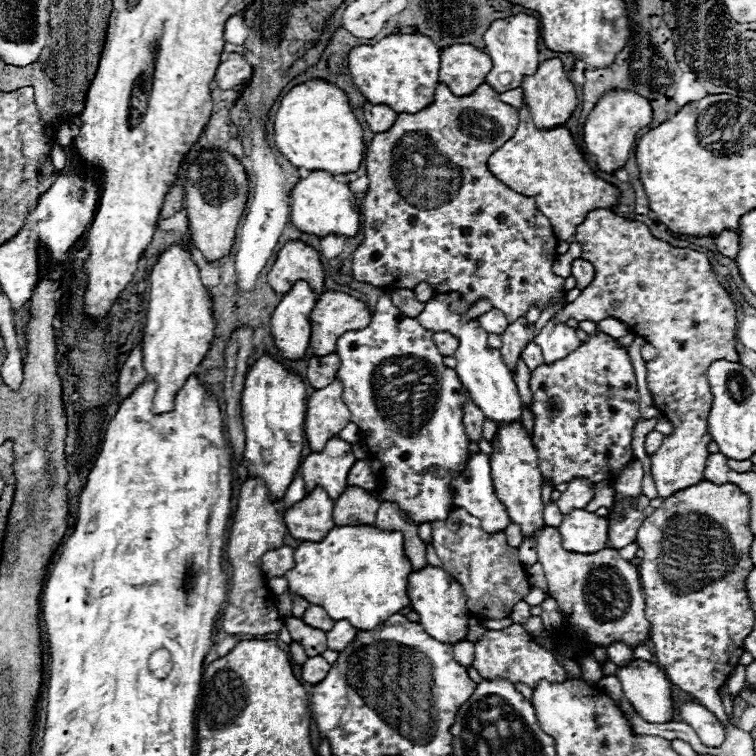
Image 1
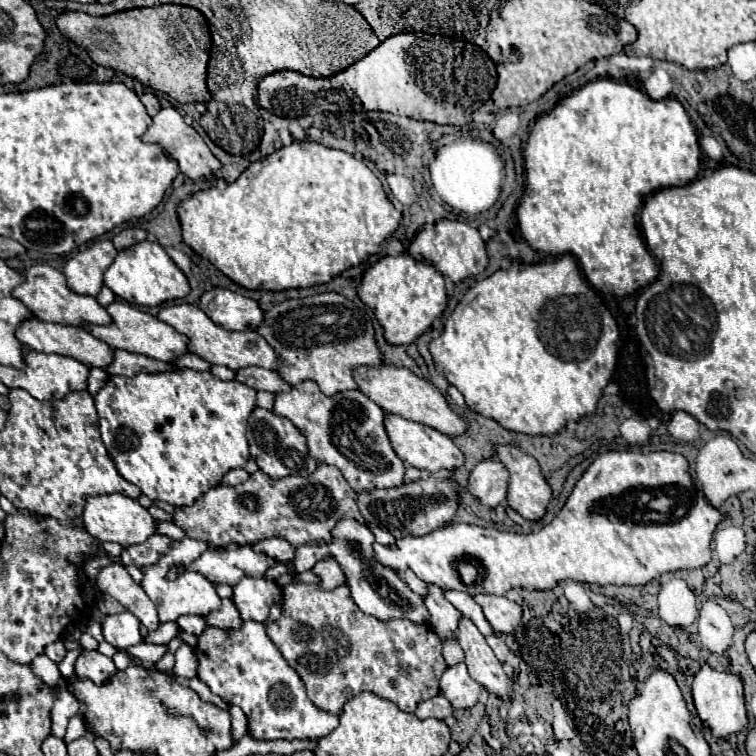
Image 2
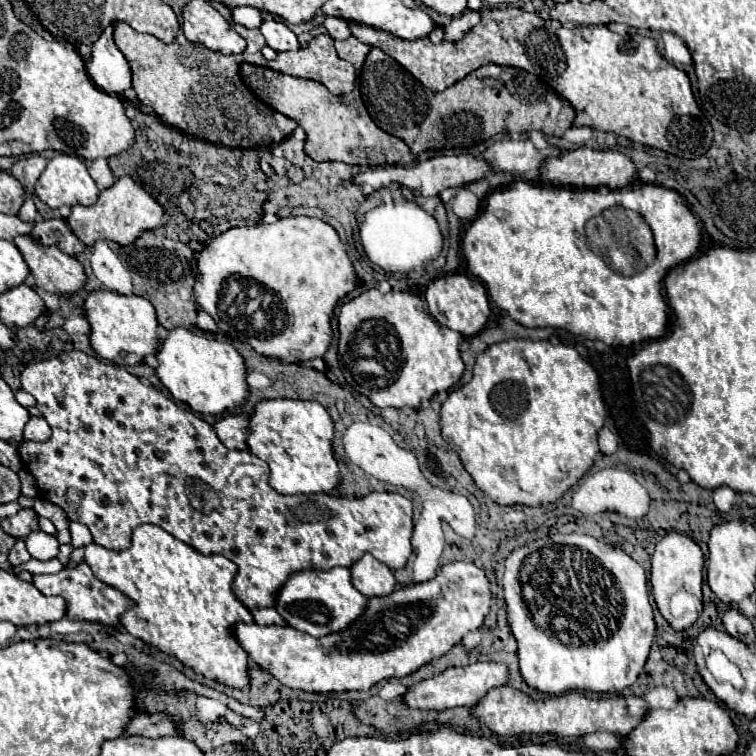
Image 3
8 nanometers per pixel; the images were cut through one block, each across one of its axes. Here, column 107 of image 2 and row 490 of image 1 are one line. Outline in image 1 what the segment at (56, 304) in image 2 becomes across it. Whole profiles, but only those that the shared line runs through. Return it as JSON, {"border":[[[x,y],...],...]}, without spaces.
{"border":[[[316,486],[284,512],[284,522],[290,536],[296,540],[320,542],[334,528],[332,510],[334,500],[324,492],[324,488]]]}

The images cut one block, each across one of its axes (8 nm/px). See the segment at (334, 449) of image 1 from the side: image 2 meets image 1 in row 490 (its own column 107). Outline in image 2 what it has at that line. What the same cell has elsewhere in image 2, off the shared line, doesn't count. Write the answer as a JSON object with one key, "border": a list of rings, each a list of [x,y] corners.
{"border":[[[114,302],[106,310],[112,316],[112,324],[110,326],[84,326],[84,328],[88,332],[92,332],[96,338],[100,338],[106,344],[110,344],[112,348],[144,354],[144,356],[150,356],[150,358],[156,358],[156,360],[164,360],[164,362],[172,362],[172,360],[176,360],[176,358],[180,358],[184,354],[190,354],[188,338],[184,334],[176,332],[166,322],[158,320],[156,316],[152,316],[148,312],[142,312],[136,306],[122,304],[122,302]]]}

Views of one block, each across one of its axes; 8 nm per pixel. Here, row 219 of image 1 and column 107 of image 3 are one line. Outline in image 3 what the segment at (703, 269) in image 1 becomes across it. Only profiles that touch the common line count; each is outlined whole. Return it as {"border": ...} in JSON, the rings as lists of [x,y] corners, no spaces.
{"border":[[[80,562],[72,568],[64,568],[58,574],[34,574],[32,576],[32,584],[46,596],[50,594],[58,594],[64,596],[68,602],[68,618],[70,620],[100,620],[106,626],[114,626],[118,624],[118,616],[132,604],[126,596],[122,596],[122,592],[110,588],[108,584],[102,584],[90,570],[90,566],[86,562]]]}

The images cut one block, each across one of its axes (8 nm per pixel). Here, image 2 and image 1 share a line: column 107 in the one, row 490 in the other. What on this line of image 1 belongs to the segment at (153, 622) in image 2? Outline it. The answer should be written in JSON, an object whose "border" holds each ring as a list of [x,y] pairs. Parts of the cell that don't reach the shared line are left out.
{"border":[[[572,480],[568,482],[568,490],[560,494],[556,506],[562,514],[568,514],[576,508],[584,508],[594,498],[594,484],[590,480]]]}

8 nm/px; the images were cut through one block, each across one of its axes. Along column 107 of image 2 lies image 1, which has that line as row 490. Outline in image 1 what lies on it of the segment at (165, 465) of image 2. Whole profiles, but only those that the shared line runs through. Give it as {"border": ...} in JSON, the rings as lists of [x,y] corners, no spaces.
{"border":[[[388,294],[380,296],[372,322],[362,330],[350,330],[338,338],[336,354],[340,356],[338,378],[342,380],[342,400],[352,412],[352,422],[360,428],[360,438],[366,440],[370,454],[382,462],[384,488],[380,500],[398,502],[416,524],[444,520],[454,508],[448,480],[450,470],[458,472],[466,466],[468,436],[462,424],[462,404],[466,388],[460,384],[458,374],[446,368],[442,354],[432,342],[432,330],[420,326],[416,318],[402,314]]]}

